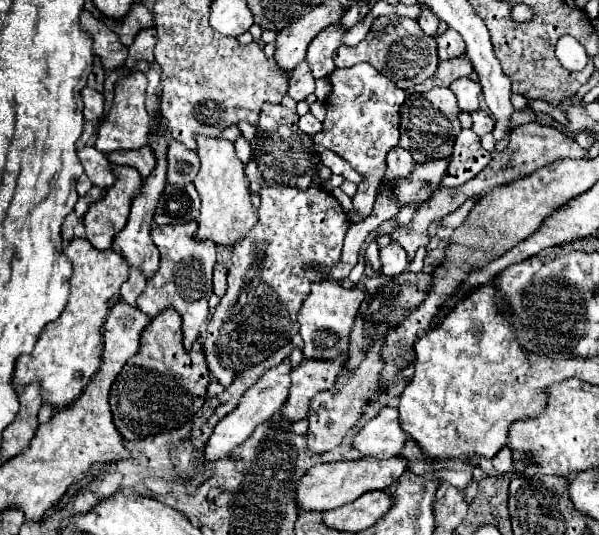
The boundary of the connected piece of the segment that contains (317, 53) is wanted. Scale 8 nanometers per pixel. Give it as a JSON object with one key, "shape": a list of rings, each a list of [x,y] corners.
{"shape":[[[333,24],[327,30],[319,32],[309,44],[305,62],[309,64],[315,78],[325,78],[333,72],[331,56],[341,46],[341,36],[343,36],[343,30],[337,24]]]}

